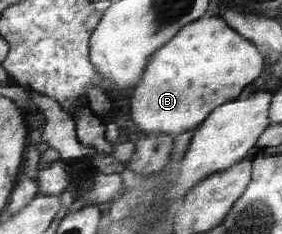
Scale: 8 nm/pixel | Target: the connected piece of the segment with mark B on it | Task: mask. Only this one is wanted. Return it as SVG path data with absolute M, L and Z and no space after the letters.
M213 17L195 21L193 25L185 27L169 45L165 45L165 49L161 49L161 53L157 53L157 57L153 57L148 67L132 97L132 117L135 117L137 125L141 125L139 131L185 133L189 129L197 129L197 125L204 123L217 107L237 99L247 85L259 79L265 71L265 55L255 43L231 29L227 21Z

